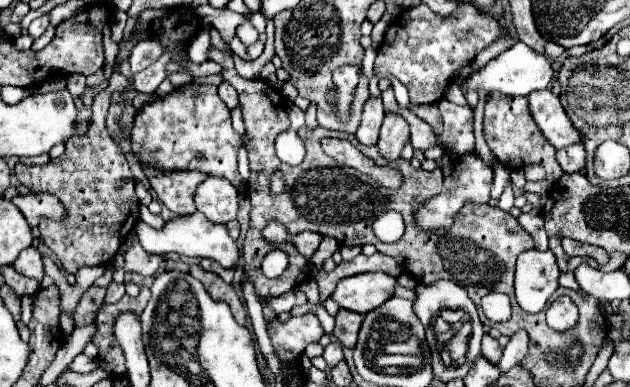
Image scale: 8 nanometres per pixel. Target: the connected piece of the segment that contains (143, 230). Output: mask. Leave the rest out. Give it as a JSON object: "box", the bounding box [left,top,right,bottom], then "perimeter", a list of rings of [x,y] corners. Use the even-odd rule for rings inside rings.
{"box":[135,212,239,268],"perimeter":[[[195,212],[191,216],[177,216],[175,220],[169,220],[159,230],[155,230],[155,228],[151,228],[145,222],[139,220],[135,224],[135,230],[137,230],[139,242],[141,242],[141,246],[143,246],[143,250],[147,254],[169,254],[169,252],[177,252],[181,256],[211,258],[211,260],[217,260],[225,268],[237,266],[239,248],[237,248],[237,242],[229,236],[227,226],[225,224],[211,224],[201,212]]]}

